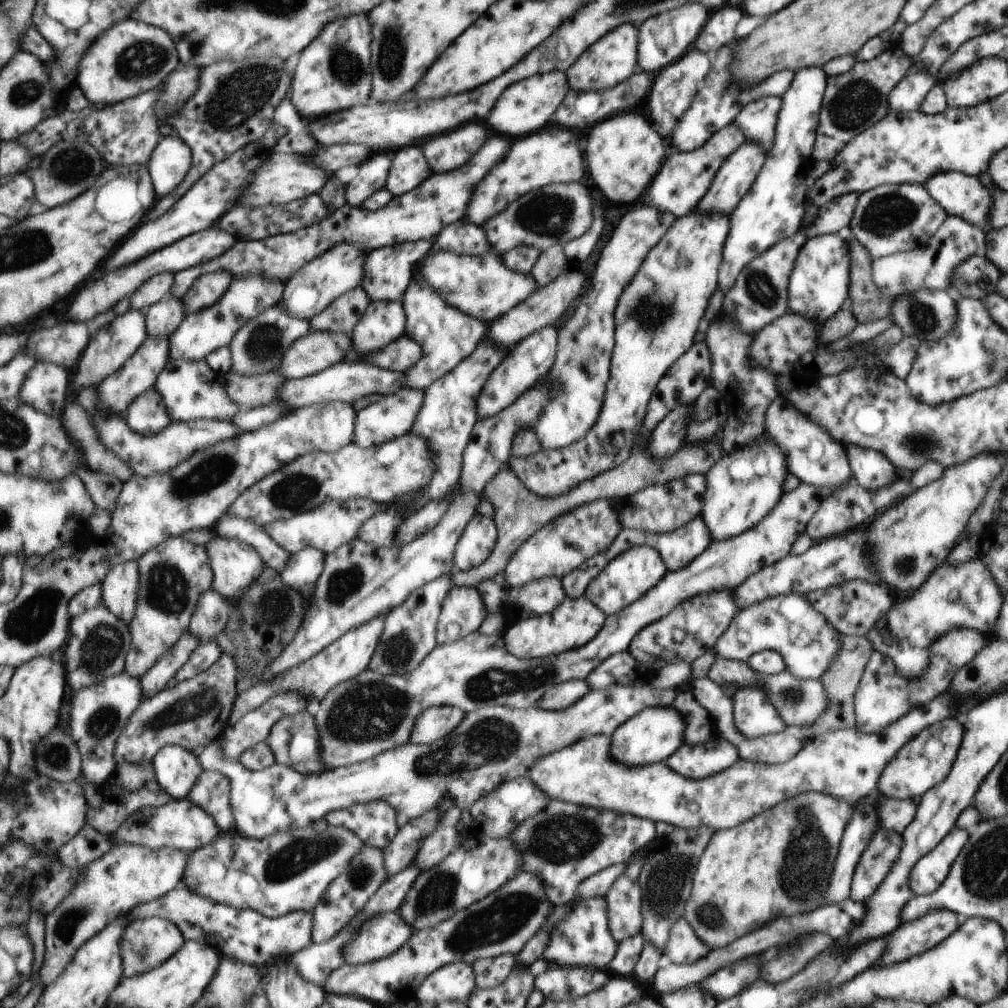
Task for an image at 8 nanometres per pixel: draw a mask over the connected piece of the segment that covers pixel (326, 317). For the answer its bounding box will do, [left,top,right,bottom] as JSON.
[310,285,371,334]

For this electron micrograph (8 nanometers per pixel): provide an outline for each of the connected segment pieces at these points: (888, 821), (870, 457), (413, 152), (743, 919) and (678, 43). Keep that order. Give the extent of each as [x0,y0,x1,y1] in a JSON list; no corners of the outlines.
[[876,797,916,833],[844,445,899,491],[383,145,431,197],[681,791,855,951],[637,3,709,72]]

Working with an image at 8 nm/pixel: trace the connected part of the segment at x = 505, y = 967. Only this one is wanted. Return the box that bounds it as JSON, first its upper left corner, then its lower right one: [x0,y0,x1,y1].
[471,955,516,989]

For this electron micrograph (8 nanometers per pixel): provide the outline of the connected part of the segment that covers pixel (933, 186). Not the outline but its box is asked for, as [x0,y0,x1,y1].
[922,171,992,232]

